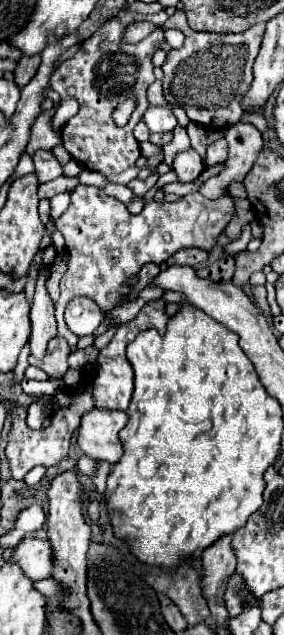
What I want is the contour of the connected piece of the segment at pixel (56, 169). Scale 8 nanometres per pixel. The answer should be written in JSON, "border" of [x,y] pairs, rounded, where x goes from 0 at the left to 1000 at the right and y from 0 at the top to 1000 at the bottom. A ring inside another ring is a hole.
{"border":[[[134,235],[120,244],[120,266],[134,272],[134,282],[141,288],[162,288],[162,285],[183,285],[197,279],[218,276],[225,263],[204,257],[204,250],[190,247],[183,238],[155,238],[155,235]]]}

